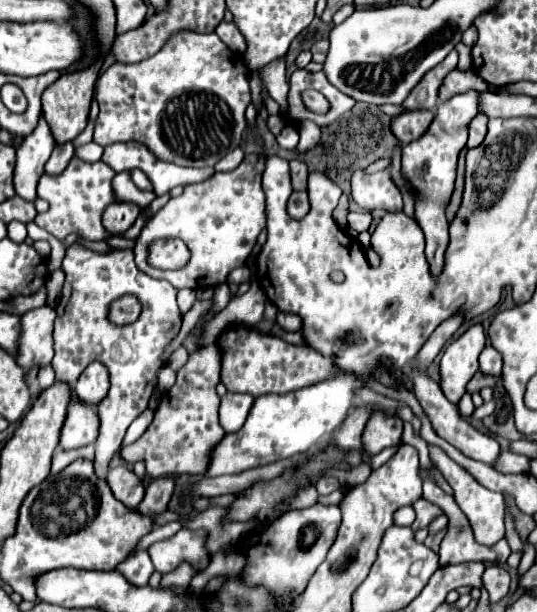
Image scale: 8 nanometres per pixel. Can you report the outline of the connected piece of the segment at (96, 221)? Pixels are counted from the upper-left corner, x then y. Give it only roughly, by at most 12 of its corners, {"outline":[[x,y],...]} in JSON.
{"outline":[[73,157],[57,177],[43,173],[49,201],[35,223],[63,241],[109,237],[105,197],[115,171]]}

